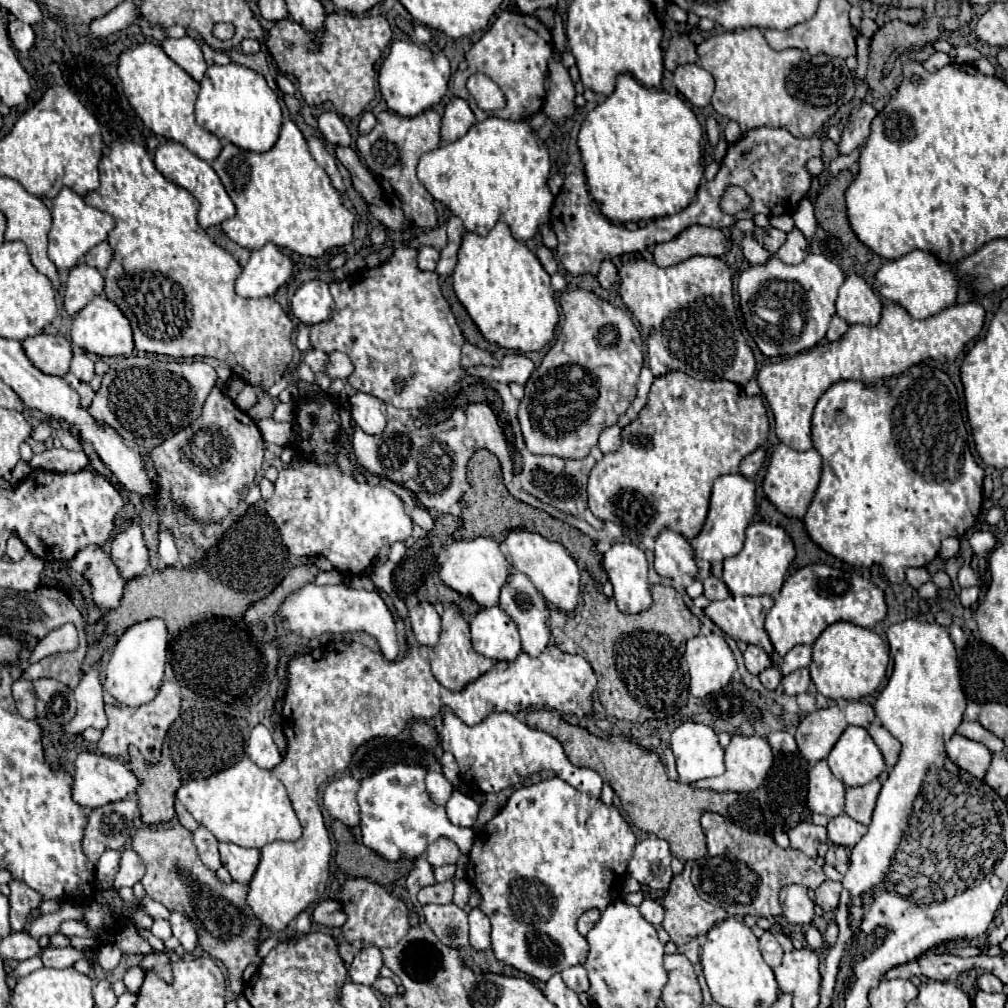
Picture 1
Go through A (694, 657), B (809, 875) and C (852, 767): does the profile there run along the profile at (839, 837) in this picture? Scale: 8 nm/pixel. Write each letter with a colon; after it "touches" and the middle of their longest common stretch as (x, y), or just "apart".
A: apart
B: apart
C: apart

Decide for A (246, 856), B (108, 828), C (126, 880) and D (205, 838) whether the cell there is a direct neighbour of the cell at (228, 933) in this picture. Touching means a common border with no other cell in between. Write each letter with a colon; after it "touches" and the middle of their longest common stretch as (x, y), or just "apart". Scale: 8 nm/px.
A: touches (239, 882)
B: touches (132, 836)
C: touches (141, 860)
D: touches (199, 855)

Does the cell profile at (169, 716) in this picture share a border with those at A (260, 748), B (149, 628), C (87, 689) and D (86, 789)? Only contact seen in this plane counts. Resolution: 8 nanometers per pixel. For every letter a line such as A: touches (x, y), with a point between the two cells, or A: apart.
A: apart
B: touches (142, 704)
C: touches (105, 714)
D: touches (110, 756)

